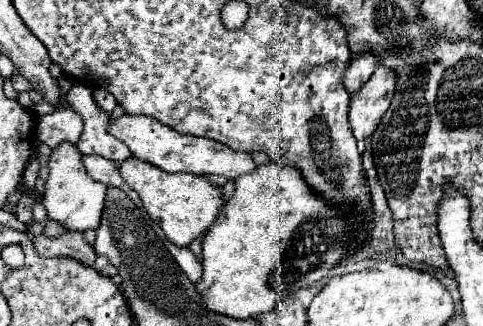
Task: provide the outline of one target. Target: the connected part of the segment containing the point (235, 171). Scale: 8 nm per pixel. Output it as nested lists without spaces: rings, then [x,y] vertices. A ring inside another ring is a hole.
[[[122,115],[118,119],[110,119],[108,123],[108,133],[114,135],[116,139],[124,141],[132,155],[152,163],[160,169],[164,169],[166,173],[180,173],[180,171],[190,171],[196,175],[222,175],[226,179],[236,179],[244,173],[252,173],[256,169],[256,163],[252,161],[250,153],[244,151],[234,151],[228,149],[226,145],[218,143],[218,141],[210,141],[210,139],[200,139],[200,137],[190,137],[190,135],[182,135],[182,133],[174,133],[170,127],[162,125],[160,121],[148,117],[148,115]]]

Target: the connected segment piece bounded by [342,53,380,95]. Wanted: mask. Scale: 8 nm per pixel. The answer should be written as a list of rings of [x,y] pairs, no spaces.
[[[362,53],[362,55],[352,55],[350,65],[346,69],[346,75],[342,79],[342,83],[346,85],[346,91],[350,95],[354,95],[366,81],[368,77],[374,73],[374,69],[380,65],[380,59],[372,53]]]

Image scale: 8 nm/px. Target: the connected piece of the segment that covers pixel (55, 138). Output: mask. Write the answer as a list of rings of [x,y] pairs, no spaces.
[[[56,109],[54,113],[40,117],[36,135],[50,149],[56,149],[64,141],[76,145],[82,135],[82,117],[72,109]]]

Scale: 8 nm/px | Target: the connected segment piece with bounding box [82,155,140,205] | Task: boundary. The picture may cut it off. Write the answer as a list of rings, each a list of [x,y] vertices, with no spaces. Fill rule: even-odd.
[[[84,155],[82,161],[86,163],[86,171],[92,179],[104,183],[104,185],[114,185],[114,187],[120,187],[126,191],[126,195],[136,203],[140,205],[140,199],[138,199],[138,193],[122,179],[118,167],[114,163],[110,163],[108,159],[100,157],[100,155]]]

